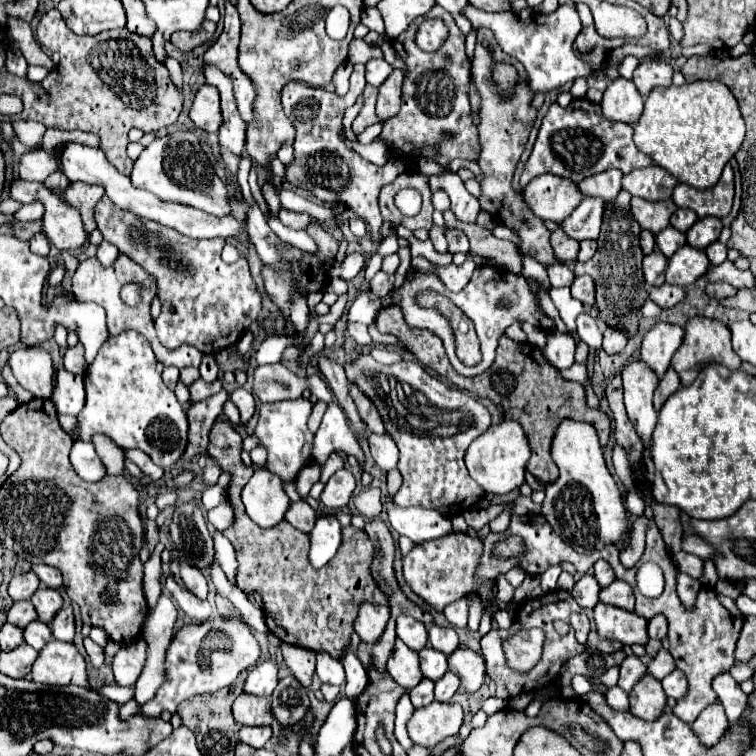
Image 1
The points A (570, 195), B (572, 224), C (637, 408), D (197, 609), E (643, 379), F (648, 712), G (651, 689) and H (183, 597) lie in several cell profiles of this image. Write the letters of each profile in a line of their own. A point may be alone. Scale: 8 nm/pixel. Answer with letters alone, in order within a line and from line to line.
A
B
C E
D H
F G

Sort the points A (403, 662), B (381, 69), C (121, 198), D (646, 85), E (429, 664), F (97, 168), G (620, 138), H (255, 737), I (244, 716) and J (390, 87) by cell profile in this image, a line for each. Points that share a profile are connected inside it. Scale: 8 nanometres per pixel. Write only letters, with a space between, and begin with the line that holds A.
A
B
C F
D
E
G
H
I
J

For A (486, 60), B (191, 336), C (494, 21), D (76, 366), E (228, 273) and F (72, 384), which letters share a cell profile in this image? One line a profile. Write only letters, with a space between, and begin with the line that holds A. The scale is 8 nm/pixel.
A
B E
C
D
F

